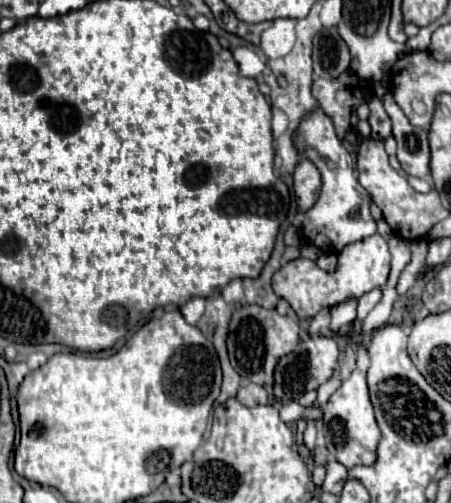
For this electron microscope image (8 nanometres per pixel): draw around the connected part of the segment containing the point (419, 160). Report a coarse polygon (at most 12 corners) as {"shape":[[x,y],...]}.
{"shape":[[387,90],[381,102],[391,118],[401,168],[429,176],[427,130],[413,126]]}

